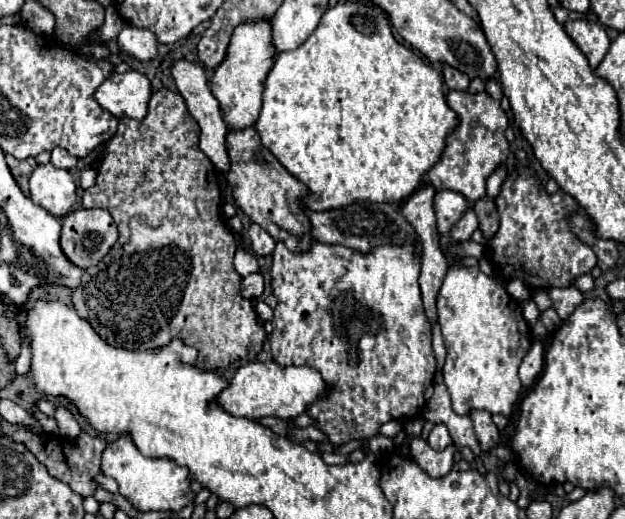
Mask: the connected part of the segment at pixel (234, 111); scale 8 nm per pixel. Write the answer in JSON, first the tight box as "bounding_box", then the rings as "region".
{"bounding_box":[210,19,274,129],"region":[[[262,19],[254,25],[242,23],[234,29],[228,55],[216,69],[210,89],[216,101],[220,103],[222,119],[228,129],[246,129],[252,127],[258,119],[262,107],[262,81],[274,65],[274,47],[272,47],[272,27],[268,19]]]}

